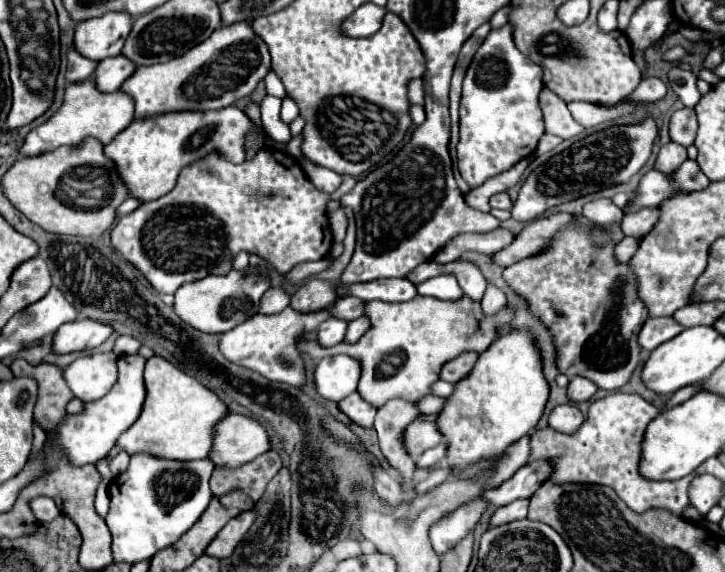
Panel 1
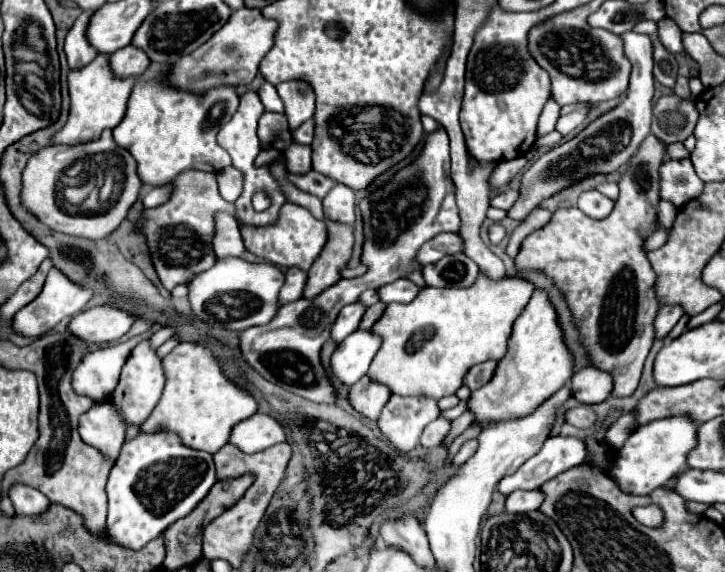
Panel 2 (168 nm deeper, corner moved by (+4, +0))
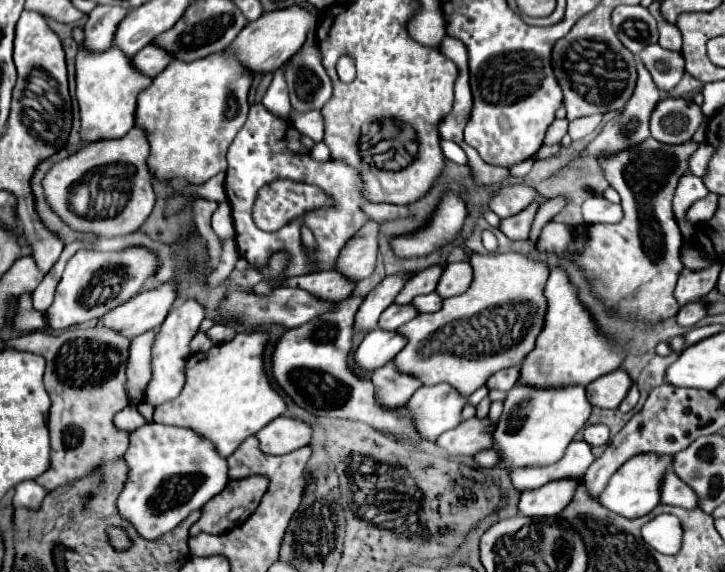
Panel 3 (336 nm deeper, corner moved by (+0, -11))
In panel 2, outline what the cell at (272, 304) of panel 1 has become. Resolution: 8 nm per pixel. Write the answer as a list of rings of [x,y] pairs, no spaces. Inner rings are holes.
[[[288,268],[284,286],[280,288],[280,306],[302,298],[304,284],[306,284],[306,272],[302,272],[300,268]]]

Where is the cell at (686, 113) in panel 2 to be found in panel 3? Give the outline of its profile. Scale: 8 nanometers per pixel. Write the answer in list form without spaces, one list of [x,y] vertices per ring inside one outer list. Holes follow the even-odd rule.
[[[668,97],[658,101],[650,117],[650,133],[660,143],[678,145],[692,139],[694,131],[700,127],[704,113],[700,105],[688,99]]]

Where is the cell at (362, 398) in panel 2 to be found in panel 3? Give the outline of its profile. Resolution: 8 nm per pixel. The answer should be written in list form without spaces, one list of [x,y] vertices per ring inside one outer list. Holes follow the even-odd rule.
[[[388,361],[384,367],[376,369],[372,373],[372,381],[376,387],[376,395],[380,395],[380,403],[390,409],[408,403],[412,393],[422,385],[414,375],[398,371],[394,361]]]

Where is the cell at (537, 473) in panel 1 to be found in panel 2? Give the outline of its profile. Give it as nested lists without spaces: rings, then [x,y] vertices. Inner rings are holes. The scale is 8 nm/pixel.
[[[550,436],[542,450],[520,466],[512,476],[504,476],[498,484],[502,496],[510,496],[516,490],[536,490],[560,472],[582,464],[586,458],[586,446],[580,438]]]

